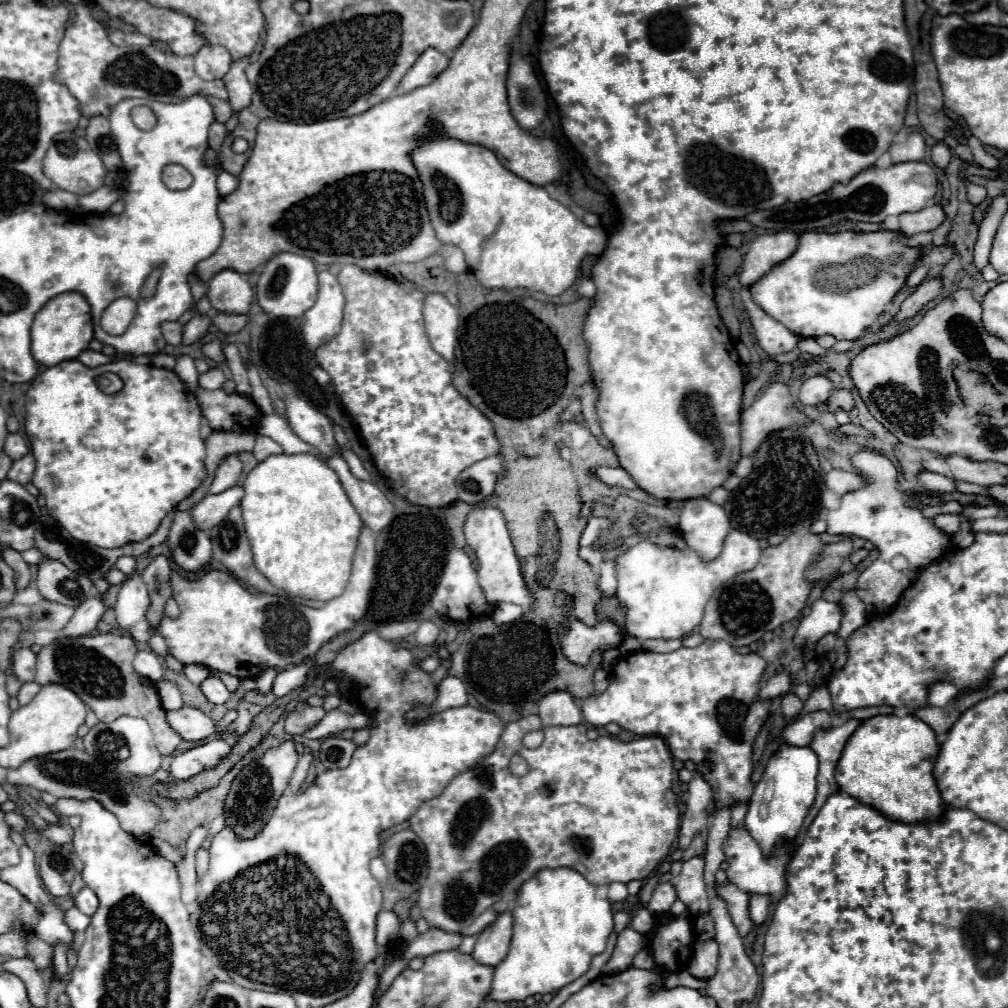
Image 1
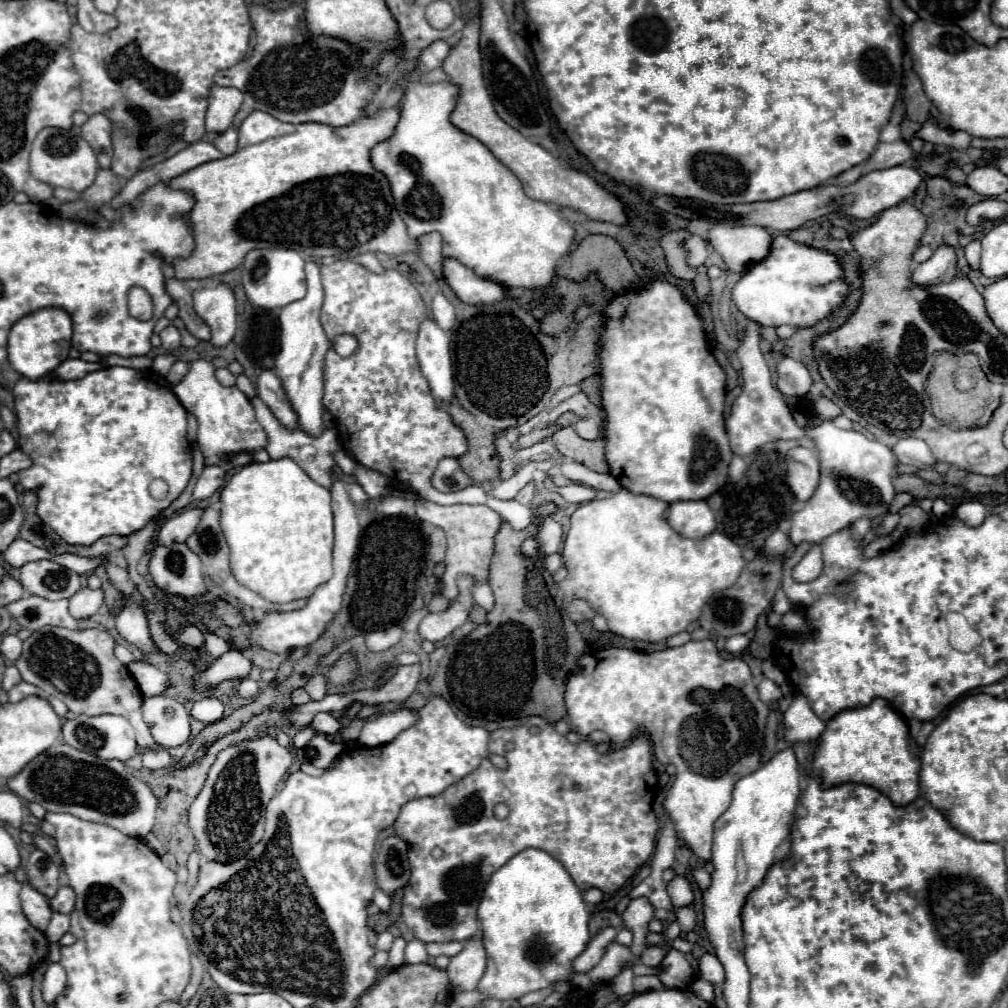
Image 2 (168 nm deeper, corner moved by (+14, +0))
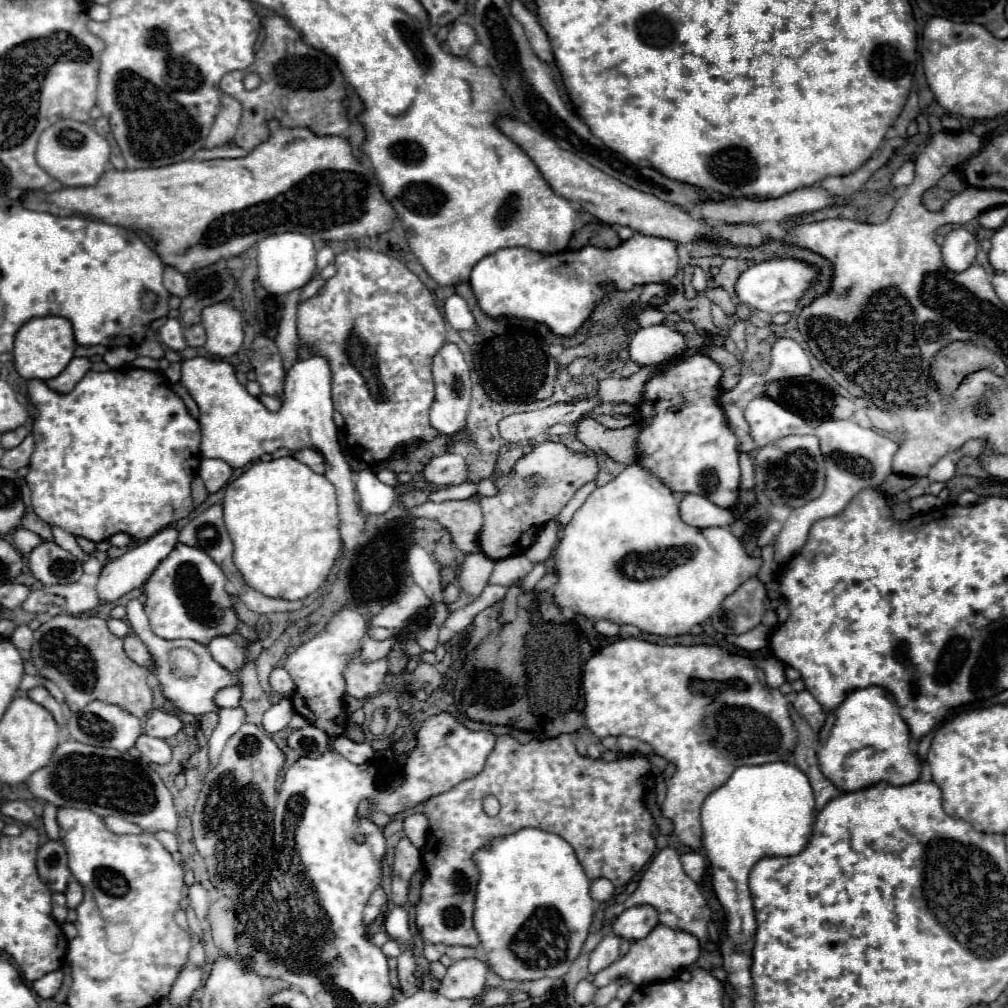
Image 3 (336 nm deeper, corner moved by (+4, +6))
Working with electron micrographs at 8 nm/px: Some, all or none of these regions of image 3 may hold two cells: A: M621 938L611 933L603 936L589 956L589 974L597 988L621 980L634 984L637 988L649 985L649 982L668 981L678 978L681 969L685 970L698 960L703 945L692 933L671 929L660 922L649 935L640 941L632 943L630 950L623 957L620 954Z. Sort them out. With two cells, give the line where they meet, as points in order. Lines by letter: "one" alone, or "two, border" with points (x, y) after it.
A: two, border (620, 957), (606, 966), (593, 976)

